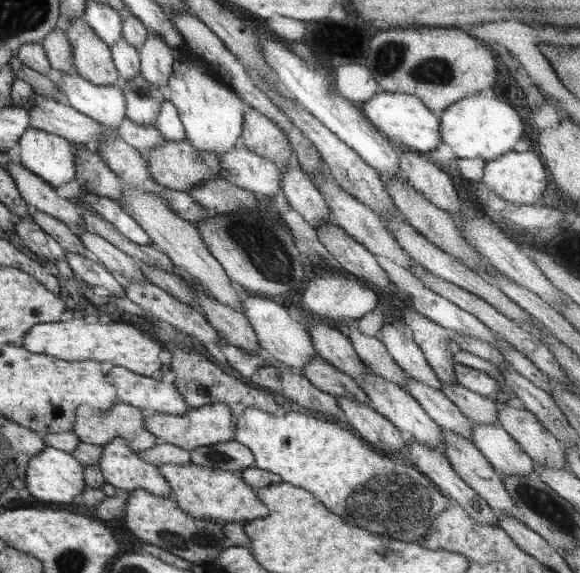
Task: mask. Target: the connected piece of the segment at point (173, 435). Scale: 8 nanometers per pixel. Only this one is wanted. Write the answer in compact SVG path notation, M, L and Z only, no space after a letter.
M215 403L207 406L191 409L183 415L173 415L163 412L148 414L143 424L147 431L156 436L156 444L171 443L177 447L188 450L195 447L215 445L234 440L236 422L233 421L233 412L227 403Z

